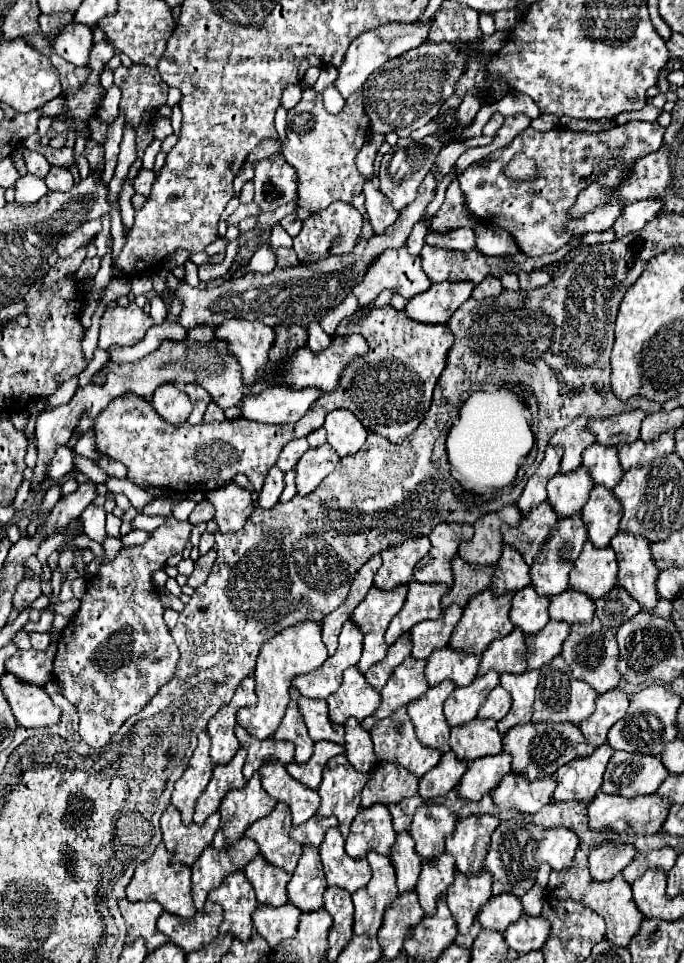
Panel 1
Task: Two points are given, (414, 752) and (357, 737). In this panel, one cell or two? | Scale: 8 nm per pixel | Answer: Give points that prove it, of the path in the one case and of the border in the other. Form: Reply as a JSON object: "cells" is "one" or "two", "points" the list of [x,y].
{"cells":"two","points":[[370,731],[370,735],[374,744],[374,753],[377,757],[378,763]]}

